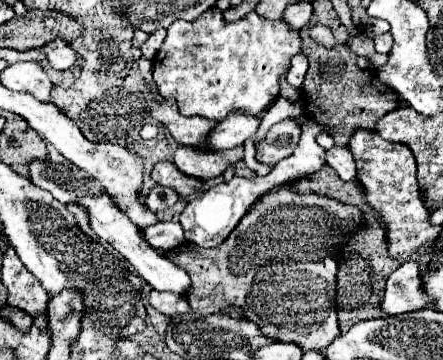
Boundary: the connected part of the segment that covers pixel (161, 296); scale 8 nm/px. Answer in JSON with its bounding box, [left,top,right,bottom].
[149,292,191,316]

